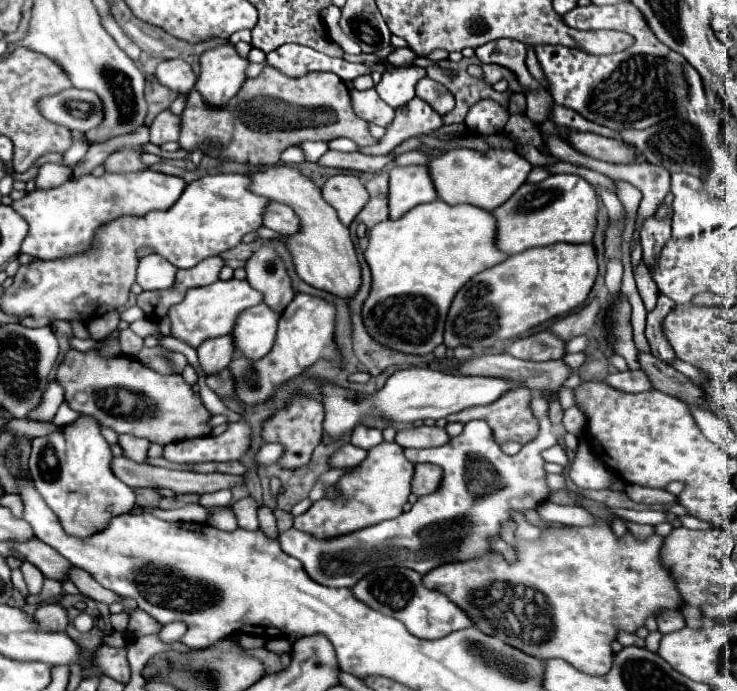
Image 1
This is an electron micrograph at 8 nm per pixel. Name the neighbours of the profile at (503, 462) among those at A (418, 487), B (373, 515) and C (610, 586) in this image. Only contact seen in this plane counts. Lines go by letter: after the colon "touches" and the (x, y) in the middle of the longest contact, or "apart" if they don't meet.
A: touches (440, 478)
B: touches (344, 535)
C: touches (456, 562)

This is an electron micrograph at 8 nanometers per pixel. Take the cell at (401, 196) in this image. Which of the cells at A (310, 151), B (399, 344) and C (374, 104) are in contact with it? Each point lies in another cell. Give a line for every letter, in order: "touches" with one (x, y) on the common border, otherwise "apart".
A: apart
B: touches (411, 209)
C: apart

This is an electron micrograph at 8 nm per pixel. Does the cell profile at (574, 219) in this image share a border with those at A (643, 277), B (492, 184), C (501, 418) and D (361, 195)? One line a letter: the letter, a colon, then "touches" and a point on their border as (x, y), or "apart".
A: apart
B: touches (509, 197)
C: apart
D: apart

